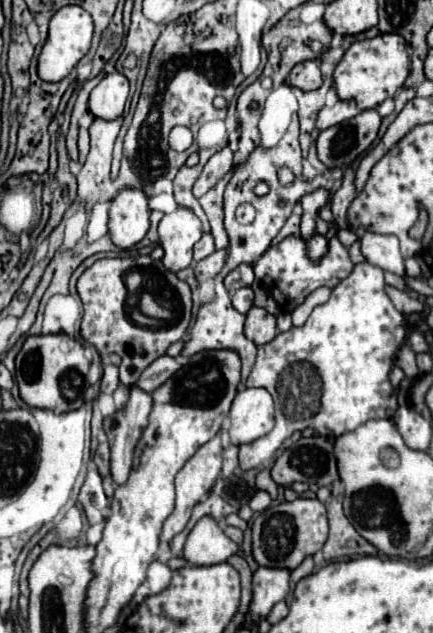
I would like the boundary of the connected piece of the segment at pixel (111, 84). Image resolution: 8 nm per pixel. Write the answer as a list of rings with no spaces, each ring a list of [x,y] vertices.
[[[121,72],[105,76],[89,96],[89,110],[103,120],[115,120],[123,114],[129,94],[129,80]]]

